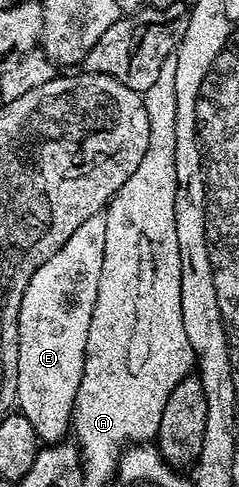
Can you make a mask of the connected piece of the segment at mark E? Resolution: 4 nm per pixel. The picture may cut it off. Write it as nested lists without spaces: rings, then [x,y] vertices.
[[[99,211],[87,221],[82,221],[66,244],[40,266],[30,279],[19,309],[19,359],[18,389],[16,402],[19,412],[34,426],[41,442],[51,445],[61,442],[71,428],[72,411],[76,404],[78,385],[81,384],[85,367],[86,340],[89,336],[90,320],[97,301],[98,280],[105,257],[107,212]]]

